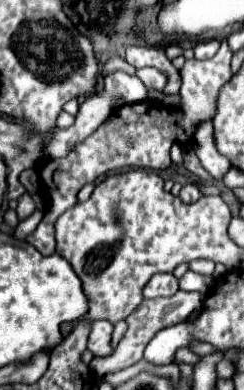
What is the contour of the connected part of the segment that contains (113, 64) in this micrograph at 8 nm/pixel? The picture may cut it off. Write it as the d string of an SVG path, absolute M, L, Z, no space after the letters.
M111 57L111 59L107 59L107 63L101 67L101 71L99 71L99 79L103 79L105 75L109 75L111 71L124 71L129 75L135 75L136 69L132 65L129 65L125 59L121 59L121 57Z

